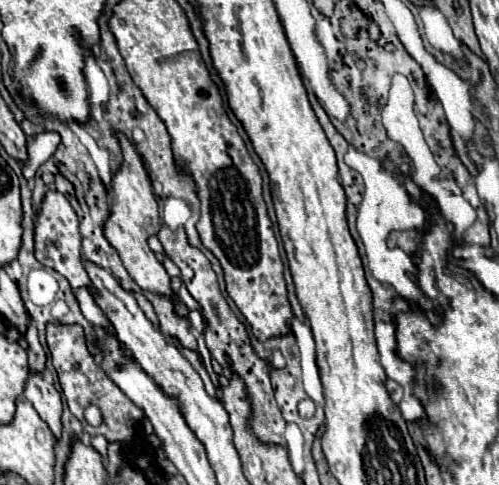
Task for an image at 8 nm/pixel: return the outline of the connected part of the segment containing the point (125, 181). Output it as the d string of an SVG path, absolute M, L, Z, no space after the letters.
M115 132L115 140L121 146L123 162L113 172L111 186L109 186L109 194L113 198L111 198L111 204L109 204L109 218L105 222L105 238L109 240L109 244L113 244L113 248L121 256L123 266L127 268L127 272L133 276L133 280L145 292L173 296L171 286L169 286L169 274L165 272L163 264L157 262L155 254L147 246L147 238L153 236L153 234L157 234L157 230L159 230L157 200L155 200L153 190L151 190L149 174L147 174L141 158L137 154L137 150L133 148L133 144L129 140L125 140L125 136L121 136L119 132Z

